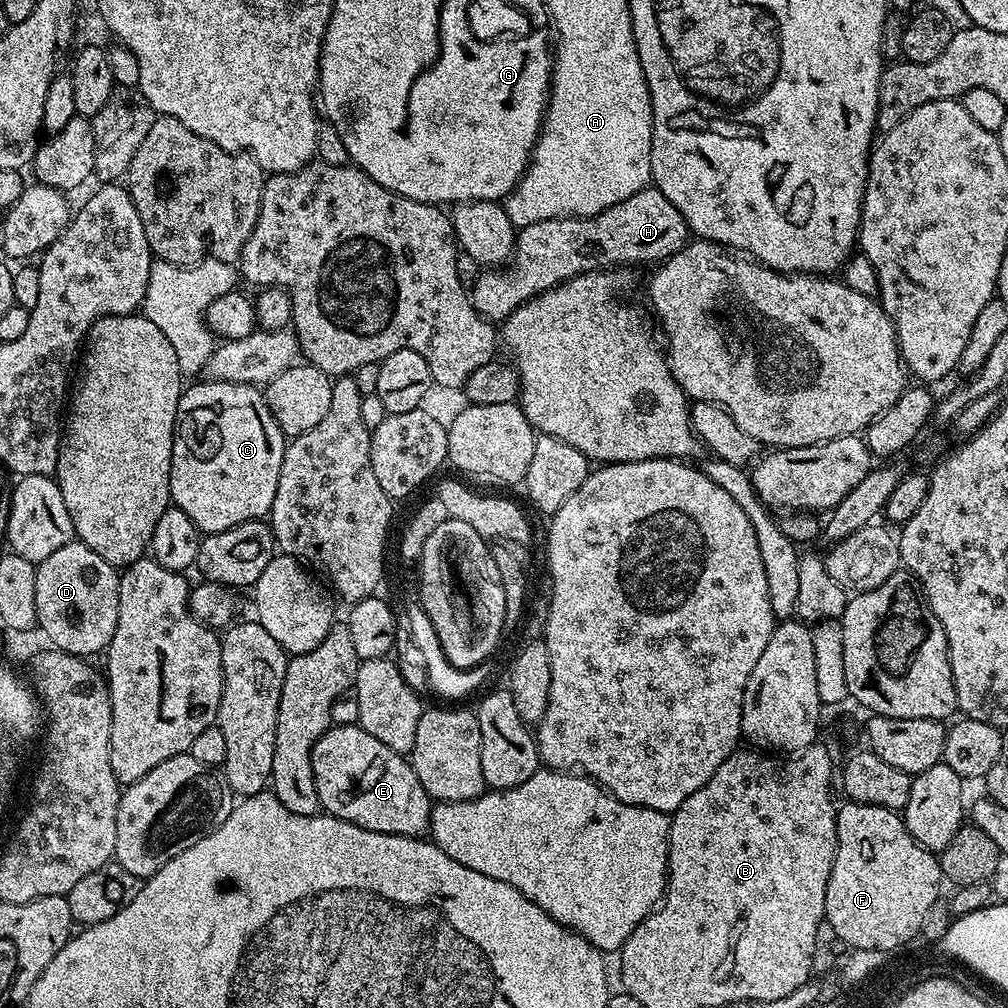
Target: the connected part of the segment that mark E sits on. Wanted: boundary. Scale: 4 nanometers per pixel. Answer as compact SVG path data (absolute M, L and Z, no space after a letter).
M337 723L329 728L312 748L312 777L318 786L321 809L327 815L337 816L339 820L357 824L371 832L423 837L432 823L434 801L422 786L422 782L418 782L418 774L414 774L411 763L401 753L378 742L378 738L361 728L359 723L351 723Z

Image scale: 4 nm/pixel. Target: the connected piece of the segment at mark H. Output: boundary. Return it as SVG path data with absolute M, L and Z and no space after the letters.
M649 186L596 216L559 216L519 229L510 266L496 266L491 270L481 271L470 285L472 305L476 313L484 319L503 322L518 305L540 295L547 288L555 288L556 285L564 284L584 272L612 270L617 266L628 266L628 263L642 264L646 260L663 262L679 252L689 240L688 223L682 218L680 211L670 202L670 198L663 196L655 186Z

